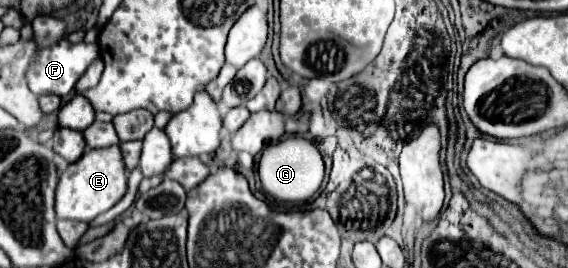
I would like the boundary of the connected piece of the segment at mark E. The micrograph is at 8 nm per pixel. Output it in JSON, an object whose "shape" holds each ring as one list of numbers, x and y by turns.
{"shape":[[112,145,108,149,88,149,76,163,60,175,56,187,56,217,72,221,94,221,100,213,114,207,126,193,124,163,120,159,120,147]]}

